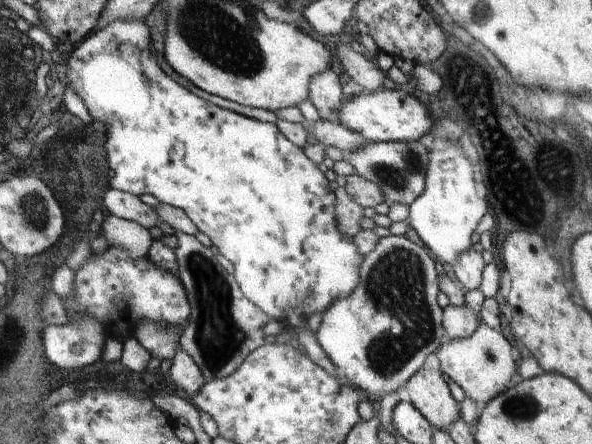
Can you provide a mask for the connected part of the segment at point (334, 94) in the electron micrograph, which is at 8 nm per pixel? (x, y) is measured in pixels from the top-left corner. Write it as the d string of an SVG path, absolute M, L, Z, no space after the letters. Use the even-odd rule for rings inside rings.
M332 69L313 76L309 82L309 99L323 121L341 125L337 112L345 100L341 93L343 81L340 77Z

